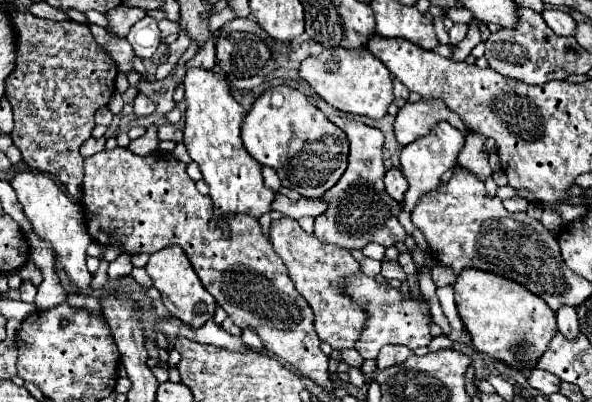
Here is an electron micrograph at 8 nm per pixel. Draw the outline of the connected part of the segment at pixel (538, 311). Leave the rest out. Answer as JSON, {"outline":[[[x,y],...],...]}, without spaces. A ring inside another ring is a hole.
{"outline":[[[463,269],[455,281],[455,303],[459,317],[473,339],[473,347],[489,357],[505,361],[513,369],[531,369],[549,339],[557,333],[555,313],[529,289],[501,275],[479,269]]]}

